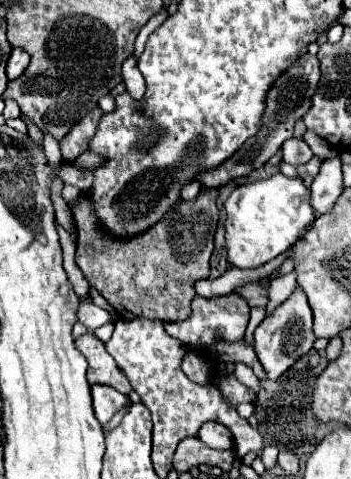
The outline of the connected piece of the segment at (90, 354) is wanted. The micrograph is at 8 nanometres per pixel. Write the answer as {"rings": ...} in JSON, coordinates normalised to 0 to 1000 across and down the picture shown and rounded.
{"rings":[[[242,695],[214,712],[219,729],[236,737],[236,745],[254,758],[248,770],[248,795],[254,800],[288,800],[333,812],[339,820],[373,820],[379,808],[350,783],[350,775],[328,762],[322,745],[305,737],[299,716],[282,712],[265,695]]]}

